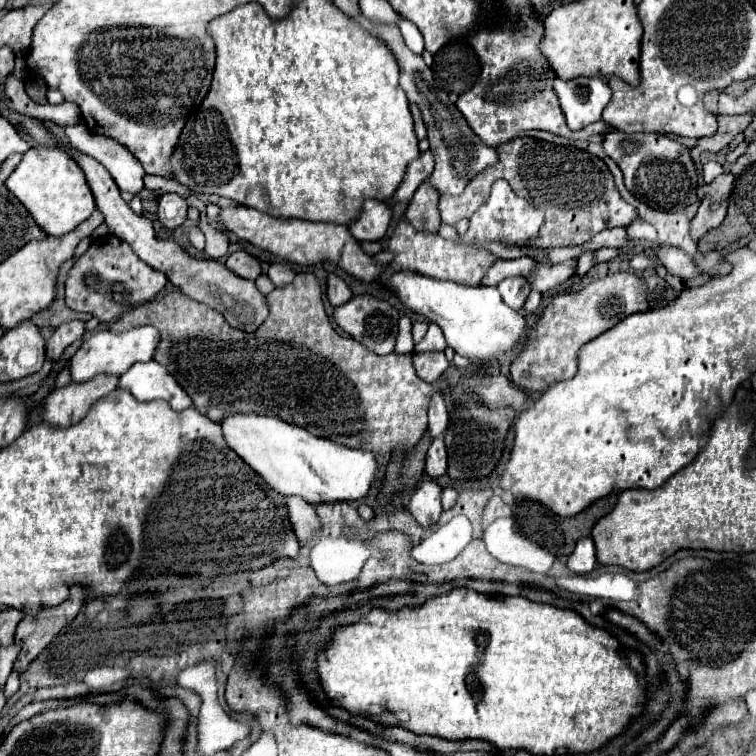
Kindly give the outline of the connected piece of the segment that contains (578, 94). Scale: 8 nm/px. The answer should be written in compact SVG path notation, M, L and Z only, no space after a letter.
M576 77L570 81L556 79L556 95L568 127L578 131L600 121L600 115L610 101L610 87L608 81L596 77Z

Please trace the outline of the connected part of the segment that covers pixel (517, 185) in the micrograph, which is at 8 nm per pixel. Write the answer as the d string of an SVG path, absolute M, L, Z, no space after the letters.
M530 137L512 139L496 147L496 151L500 161L488 167L488 171L476 175L476 179L468 183L464 195L440 197L438 211L442 223L456 225L460 219L470 219L474 211L488 199L490 187L496 179L508 179L516 195L544 211L544 223L538 237L524 243L524 247L578 247L588 243L596 233L612 227L626 227L638 217L638 211L620 197L606 163L588 151L552 145Z

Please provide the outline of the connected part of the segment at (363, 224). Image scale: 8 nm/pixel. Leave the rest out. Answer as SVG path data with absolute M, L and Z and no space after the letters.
M368 199L364 201L360 219L348 225L348 229L358 241L380 241L388 231L390 219L392 219L392 211L386 203Z

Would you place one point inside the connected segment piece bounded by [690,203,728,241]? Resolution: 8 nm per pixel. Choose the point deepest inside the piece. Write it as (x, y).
(704, 220)

